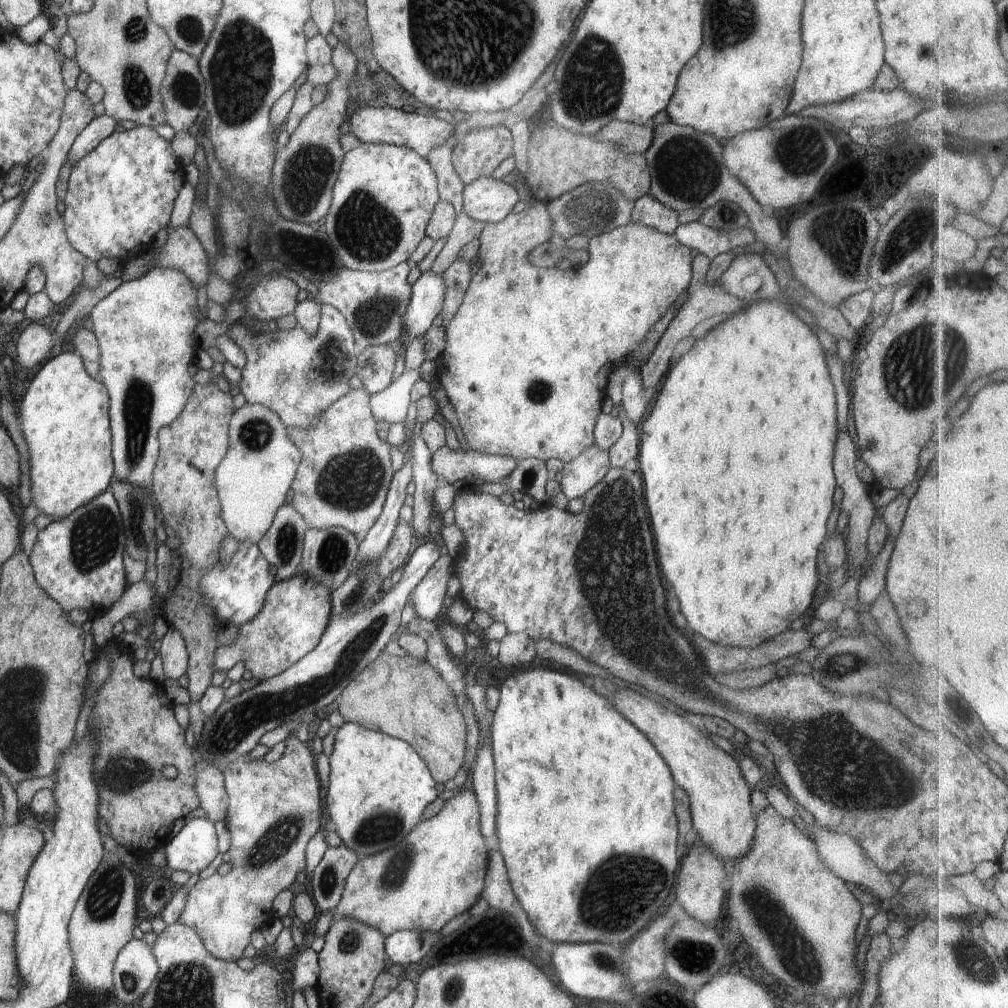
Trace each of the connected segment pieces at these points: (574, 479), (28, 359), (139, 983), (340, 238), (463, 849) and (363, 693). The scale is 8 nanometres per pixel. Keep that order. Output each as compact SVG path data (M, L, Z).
M592 444L562 468L559 483L562 492L569 500L580 499L606 476L611 467L609 451Z
M32 323L25 328L16 344L16 360L20 366L30 369L40 364L52 350L52 340L55 337L50 328L46 328L42 323Z
M133 939L118 952L114 962L113 998L132 1005L138 1002L158 974L152 947L143 939Z
M360 142L360 146L352 148L345 153L340 172L338 172L338 179L334 184L332 194L332 208L328 210L326 214L326 234L332 242L332 246L336 248L338 256L342 258L342 264L346 269L353 269L354 271L373 271L373 272L383 272L384 270L389 270L402 262L408 262L410 255L416 250L417 246L424 239L428 222L432 217L434 208L440 200L439 196L439 183L436 172L434 168L428 163L426 157L420 156L412 150L412 148L406 146L397 146L394 144L385 143L366 143Z
M463 786L457 792L456 796L445 801L442 809L435 816L420 821L396 846L373 855L362 857L347 876L346 884L341 896L340 902L332 910L336 918L350 917L369 924L371 927L377 928L384 936L390 936L393 932L399 930L411 931L420 929L423 931L438 934L442 927L452 920L456 915L462 914L465 910L469 910L473 904L481 898L482 891L485 887L485 876L488 868L489 851L484 843L484 837L480 830L479 821L479 802L476 793Z
M383 652L353 679L340 695L340 704L337 708L345 722L362 724L364 728L382 732L410 744L425 761L438 784L441 785L454 778L464 765L466 757L464 718L458 710L450 686L442 682L442 676L438 676L438 672L428 664L427 660L418 660L410 655L400 658Z

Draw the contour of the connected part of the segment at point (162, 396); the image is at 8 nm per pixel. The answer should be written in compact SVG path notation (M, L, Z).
M154 268L146 272L143 276L136 278L135 280L130 280L123 282L108 296L102 298L92 311L89 313L90 320L92 320L92 332L98 340L98 378L106 386L110 400L110 421L112 430L112 457L114 462L114 478L117 480L124 480L124 482L130 482L134 486L141 488L151 488L152 487L152 476L154 471L154 466L156 466L156 460L158 460L158 450L159 450L159 432L164 426L174 422L180 414L184 411L186 407L188 398L192 396L192 392L196 386L194 378L190 376L190 367L195 364L196 352L200 349L197 343L197 337L200 335L199 331L199 307L196 302L196 295L198 290L190 284L190 280L178 272L176 268Z

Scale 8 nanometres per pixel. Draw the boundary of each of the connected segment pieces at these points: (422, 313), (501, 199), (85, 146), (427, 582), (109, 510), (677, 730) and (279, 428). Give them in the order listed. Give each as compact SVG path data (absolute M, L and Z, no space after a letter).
M434 268L422 273L412 288L408 310L404 316L404 342L426 334L433 320L441 314L446 294L444 274L434 272Z
M482 176L466 185L463 212L473 220L495 224L513 212L519 202L514 187L500 179Z
M107 115L98 118L95 117L92 122L78 134L78 138L76 138L74 145L71 147L67 159L72 162L72 165L76 164L82 156L86 156L88 152L92 152L102 140L111 136L113 132L116 132L118 129L118 120Z
M441 555L412 590L409 599L414 606L414 614L418 614L420 620L434 621L446 605L446 588L448 580L454 575L453 564L454 560L450 556Z
M105 491L87 504L76 508L66 518L55 520L44 530L38 532L29 556L37 584L54 602L58 602L58 606L66 613L74 609L84 610L92 617L105 613L124 594L128 586L123 564L123 557L127 549L126 540L117 501L112 492Z
M619 688L612 696L614 708L654 744L670 768L675 784L689 796L692 824L698 842L722 862L740 860L750 852L757 819L753 814L752 788L746 783L739 762L722 750L707 734L686 717L664 708L652 698L630 688Z
M246 403L235 410L229 423L228 452L214 472L220 514L222 514L229 535L236 541L250 540L251 544L257 544L262 540L262 536L272 525L278 508L286 502L286 494L291 489L301 459L302 452L292 444L282 420L278 414L270 411L270 408L260 404Z

